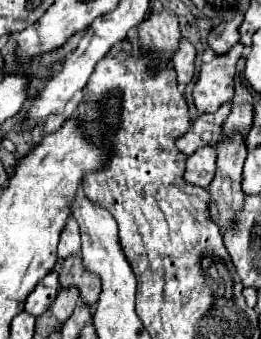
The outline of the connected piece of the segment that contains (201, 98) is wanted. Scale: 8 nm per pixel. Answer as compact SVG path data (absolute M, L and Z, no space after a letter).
M236 43L228 53L218 55L216 61L206 61L200 67L198 83L194 87L194 105L200 113L214 113L222 103L234 97L234 71L242 57L244 45Z

